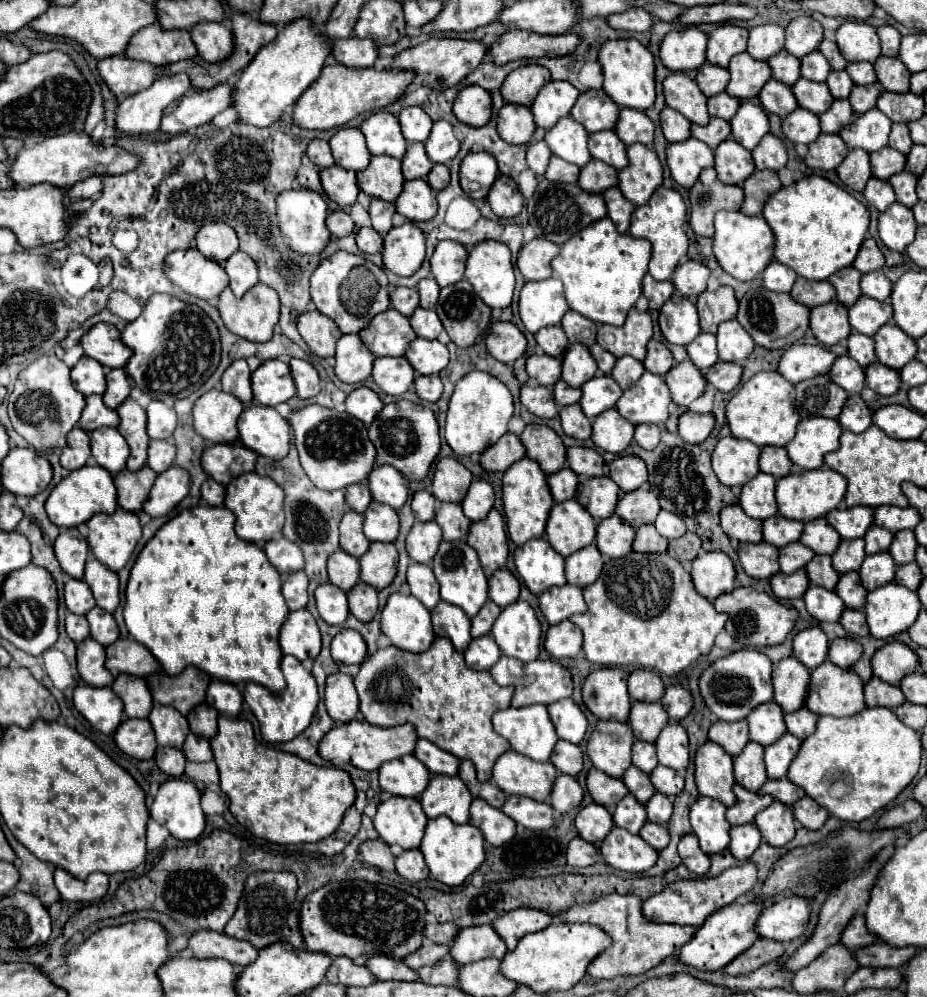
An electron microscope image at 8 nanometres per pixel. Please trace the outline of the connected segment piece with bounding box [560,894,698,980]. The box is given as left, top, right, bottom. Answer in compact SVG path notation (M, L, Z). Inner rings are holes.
M628 894L628 896L606 896L598 900L598 904L588 904L586 908L572 908L570 912L564 912L560 920L564 922L590 922L600 926L612 936L612 948L602 952L594 964L590 964L590 976L592 978L606 978L612 980L614 976L640 976L648 972L650 968L662 964L666 958L680 952L680 948L692 940L698 928L694 926L678 926L678 924L658 924L650 922L646 916L642 916L642 898Z

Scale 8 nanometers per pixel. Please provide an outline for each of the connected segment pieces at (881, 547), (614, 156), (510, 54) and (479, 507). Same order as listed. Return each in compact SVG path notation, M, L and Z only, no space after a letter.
M872 524L864 536L864 542L866 542L866 554L878 554L878 552L886 552L890 542L892 542L892 532L882 528L882 526L876 526Z
M604 130L604 132L590 134L588 150L590 150L592 158L602 160L616 170L622 170L622 168L628 166L626 146L622 144L622 140L618 140L614 130Z
M508 30L494 44L490 44L490 56L496 64L506 64L520 58L540 58L540 56L566 56L576 50L582 42L580 34L568 32L560 36L542 36L526 30Z
M474 480L468 488L468 494L462 502L462 510L464 510L464 516L470 518L472 522L474 520L482 520L490 508L494 506L494 490L488 482L484 480Z

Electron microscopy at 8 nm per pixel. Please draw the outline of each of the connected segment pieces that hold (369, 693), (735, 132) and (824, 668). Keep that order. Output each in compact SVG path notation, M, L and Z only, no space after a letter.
M436 638L432 646L422 654L402 652L394 646L378 650L368 656L358 674L354 676L354 686L360 696L360 712L366 722L374 726L398 726L402 722L410 722L416 726L418 736L432 740L442 750L454 754L456 758L472 760L476 764L476 774L480 782L488 782L492 776L492 766L500 754L508 750L508 742L492 730L492 714L496 710L504 710L510 706L510 698L514 694L512 686L498 686L490 672L476 672L464 664L464 656L454 652L454 646L446 638Z
M742 102L736 116L730 120L732 138L746 150L752 150L764 134L768 134L768 116L762 106Z
M824 662L810 674L806 708L818 716L852 716L864 708L862 680L850 668L834 668Z

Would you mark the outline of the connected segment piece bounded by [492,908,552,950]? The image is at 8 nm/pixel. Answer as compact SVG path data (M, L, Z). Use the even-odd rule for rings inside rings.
M518 908L514 912L508 912L494 920L496 932L504 938L508 950L514 950L518 940L530 932L540 932L546 926L552 924L552 916L542 910L530 910L530 908Z

